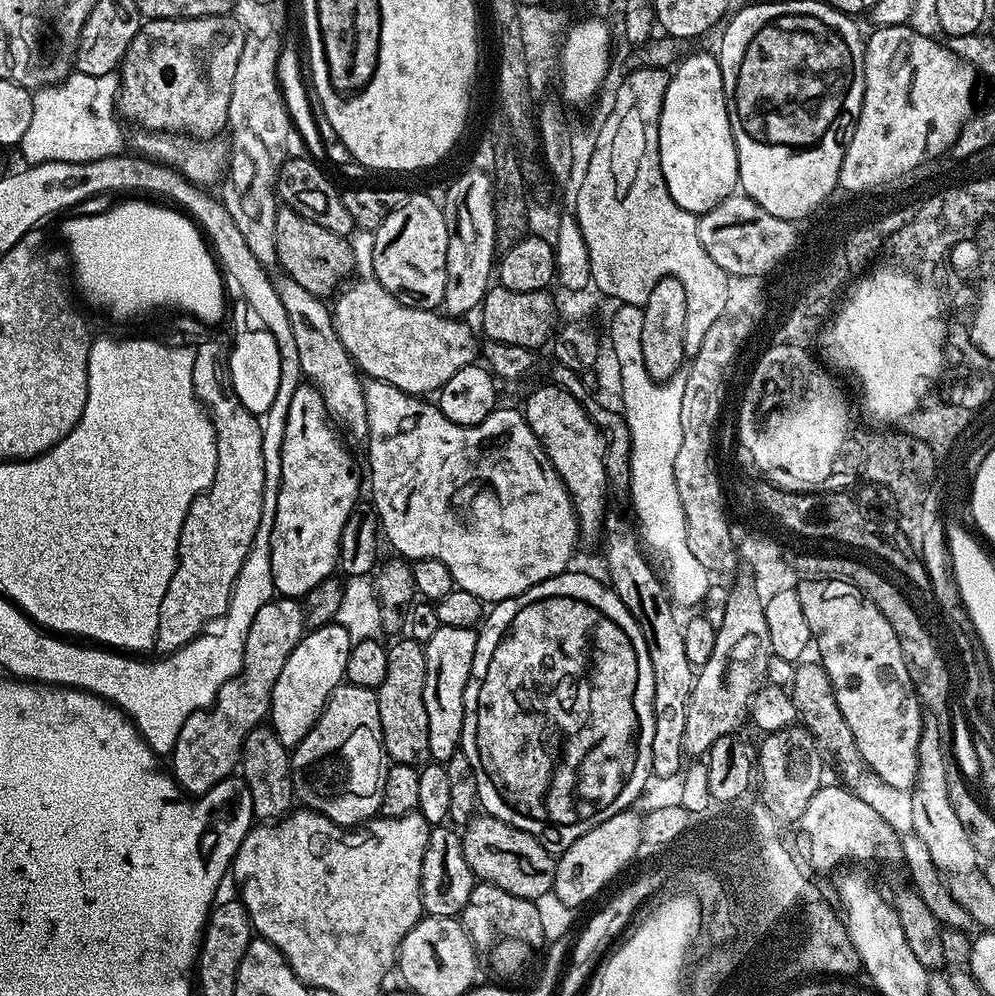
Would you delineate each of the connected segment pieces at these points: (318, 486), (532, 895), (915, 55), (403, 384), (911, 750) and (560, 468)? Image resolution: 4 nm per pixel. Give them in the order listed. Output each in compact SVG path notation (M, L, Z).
M307 382L301 383L294 390L294 398L290 398L290 410L286 414L278 506L270 538L270 566L274 574L274 586L281 597L307 597L314 586L337 571L342 526L346 526L346 518L357 507L356 495L360 492L360 480L352 469L352 458L340 445L339 439L341 437L328 419L328 411L318 390Z
M477 814L472 817L471 822L466 825L462 832L464 841L464 857L470 866L473 877L477 881L493 884L518 898L527 900L543 901L544 895L553 891L552 883L556 878L557 857L548 849L537 836L532 836L529 832L518 830L506 822L487 814Z
M908 24L875 27L865 41L862 110L844 149L839 170L839 184L850 190L872 188L881 180L888 180L896 174L909 174L912 169L923 165L926 156L942 150L952 140L958 120L964 118L968 102L974 97L975 69L949 51L943 43L938 44L924 34L913 32L911 28Z
M375 278L367 279L356 280L349 288L341 287L335 297L336 304L331 305L338 338L365 377L386 382L411 396L423 397L428 394L424 392L435 393L450 378L454 378L454 374L458 374L462 366L477 359L478 339L472 333L471 326L463 324L463 319L453 318L430 308L407 307L398 297L391 296Z
M804 584L796 589L796 593L802 602L802 614L806 614L806 622L812 631L814 652L816 648L820 655L816 655L818 663L829 676L833 696L853 734L861 758L882 781L902 792L912 790L919 774L919 740L926 727L926 712L924 708L920 709L922 700L907 673L902 648L893 627L879 612L878 606L854 586Z
M544 382L541 388L529 394L528 401L522 404L522 411L556 472L563 478L572 496L572 503L576 506L579 523L596 524L600 519L601 523L606 516L604 499L610 491L610 483L603 468L604 438L584 407L566 389Z

